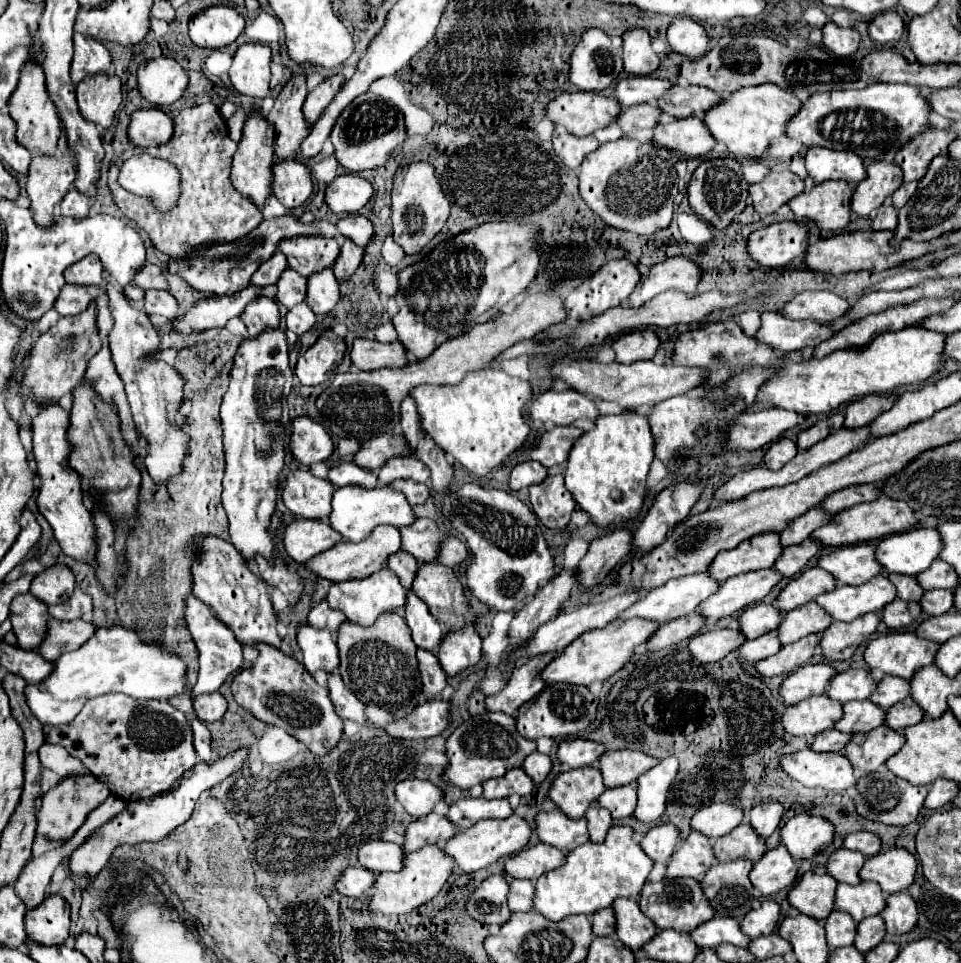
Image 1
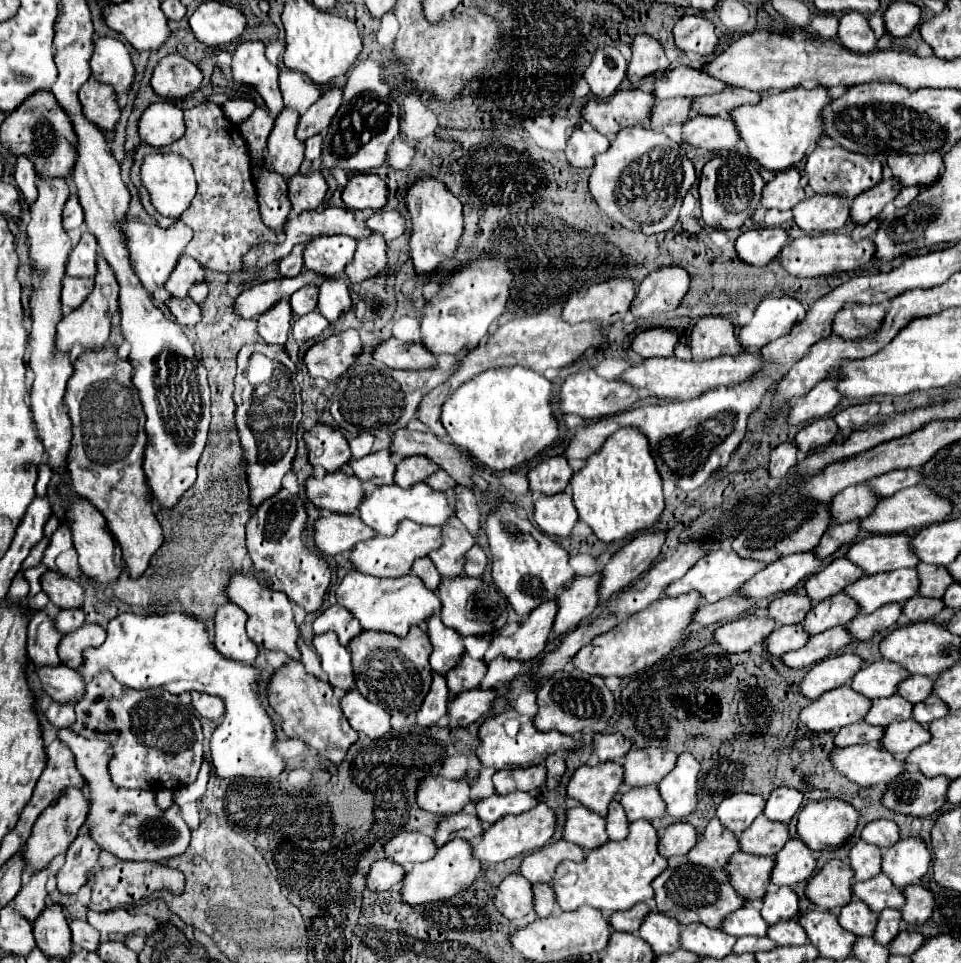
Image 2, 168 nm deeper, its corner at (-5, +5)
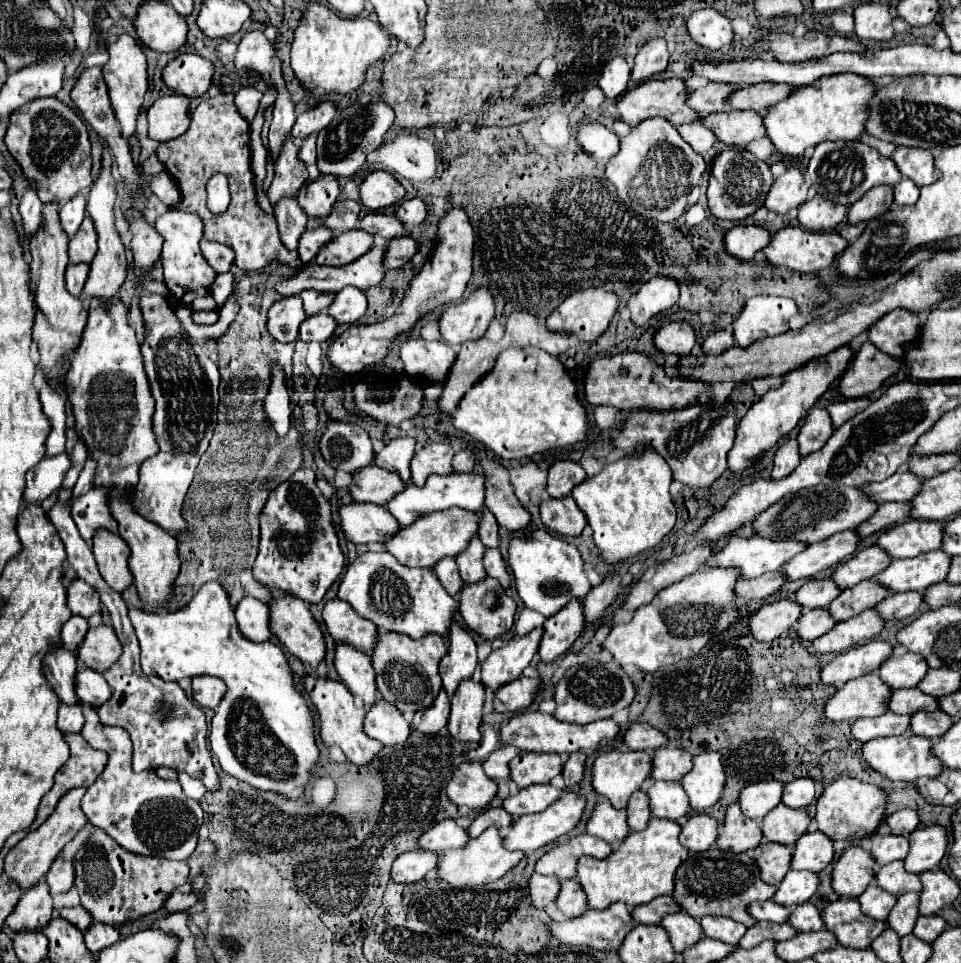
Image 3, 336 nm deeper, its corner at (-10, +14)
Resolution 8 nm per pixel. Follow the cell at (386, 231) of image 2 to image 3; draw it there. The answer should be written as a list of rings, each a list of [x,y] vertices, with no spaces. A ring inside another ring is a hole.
[[[422,199],[402,201],[396,209],[396,215],[400,221],[404,221],[404,225],[408,225],[408,229],[414,229],[426,219],[426,203]]]

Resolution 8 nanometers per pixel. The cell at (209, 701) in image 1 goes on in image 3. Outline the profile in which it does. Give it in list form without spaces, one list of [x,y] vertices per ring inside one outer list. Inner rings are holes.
[[[196,675],[192,677],[192,697],[200,707],[210,707],[216,709],[216,705],[220,703],[220,697],[224,695],[224,681],[220,681],[220,677],[212,677],[212,675]]]

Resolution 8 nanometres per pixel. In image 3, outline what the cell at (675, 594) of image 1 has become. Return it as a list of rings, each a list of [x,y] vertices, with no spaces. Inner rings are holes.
[[[732,537],[724,551],[710,557],[710,567],[736,567],[742,573],[742,579],[760,577],[768,571],[778,571],[786,561],[804,551],[808,543],[804,541],[774,541],[766,537]]]

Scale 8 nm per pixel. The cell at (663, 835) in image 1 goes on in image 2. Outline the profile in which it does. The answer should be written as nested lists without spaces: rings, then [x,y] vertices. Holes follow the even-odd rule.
[[[675,822],[665,828],[665,834],[659,836],[659,854],[663,858],[683,856],[695,846],[695,828],[685,822]]]

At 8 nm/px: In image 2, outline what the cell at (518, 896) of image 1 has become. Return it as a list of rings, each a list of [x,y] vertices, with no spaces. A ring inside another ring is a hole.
[[[545,882],[533,884],[533,906],[539,918],[549,916],[555,912],[555,900],[553,900],[553,890]]]

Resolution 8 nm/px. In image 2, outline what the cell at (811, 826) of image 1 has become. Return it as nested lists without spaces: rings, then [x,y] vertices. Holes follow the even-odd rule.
[[[845,800],[809,802],[797,818],[797,836],[809,850],[841,846],[857,826],[857,810]]]

